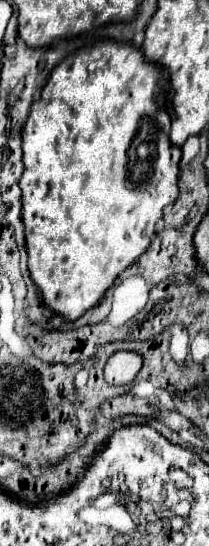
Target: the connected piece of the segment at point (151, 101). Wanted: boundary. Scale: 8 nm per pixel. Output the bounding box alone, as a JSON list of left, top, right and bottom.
[19,40,181,320]

